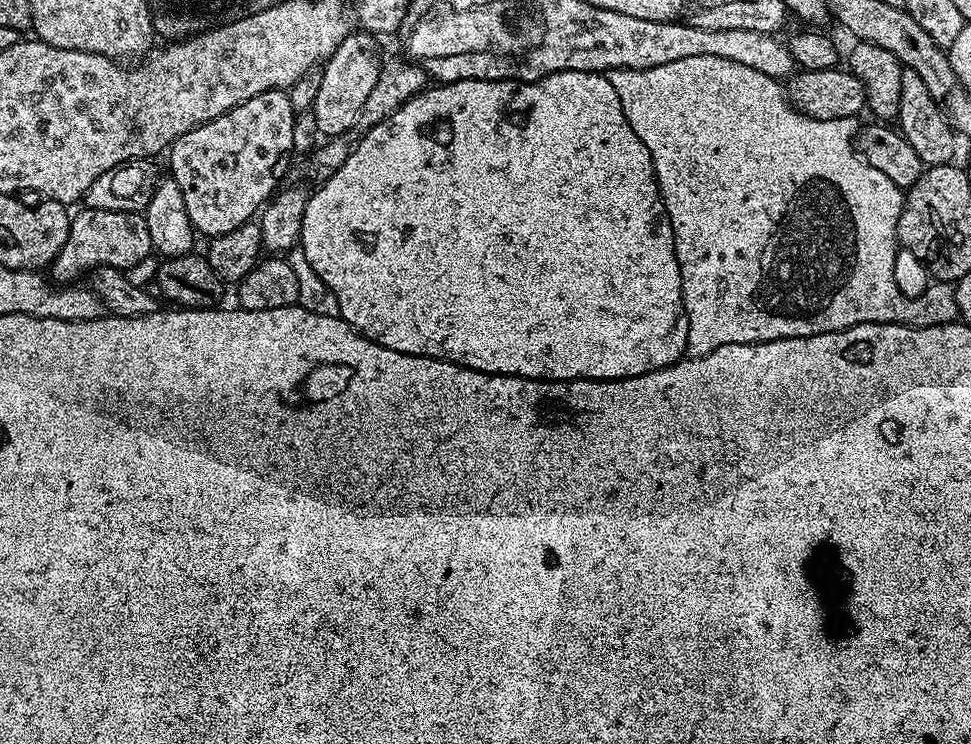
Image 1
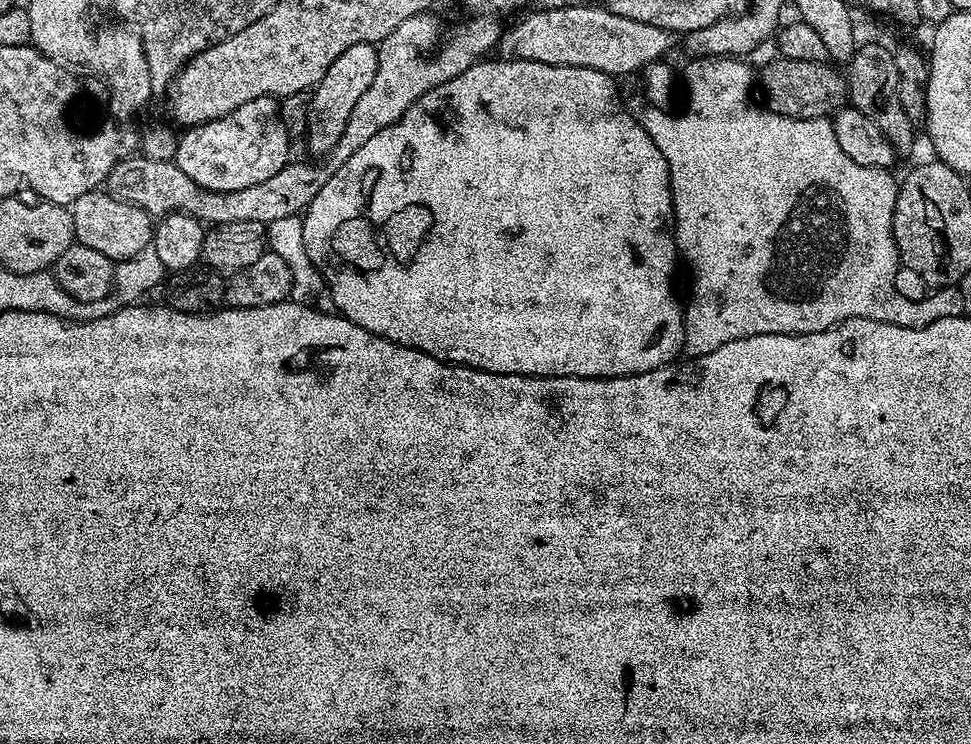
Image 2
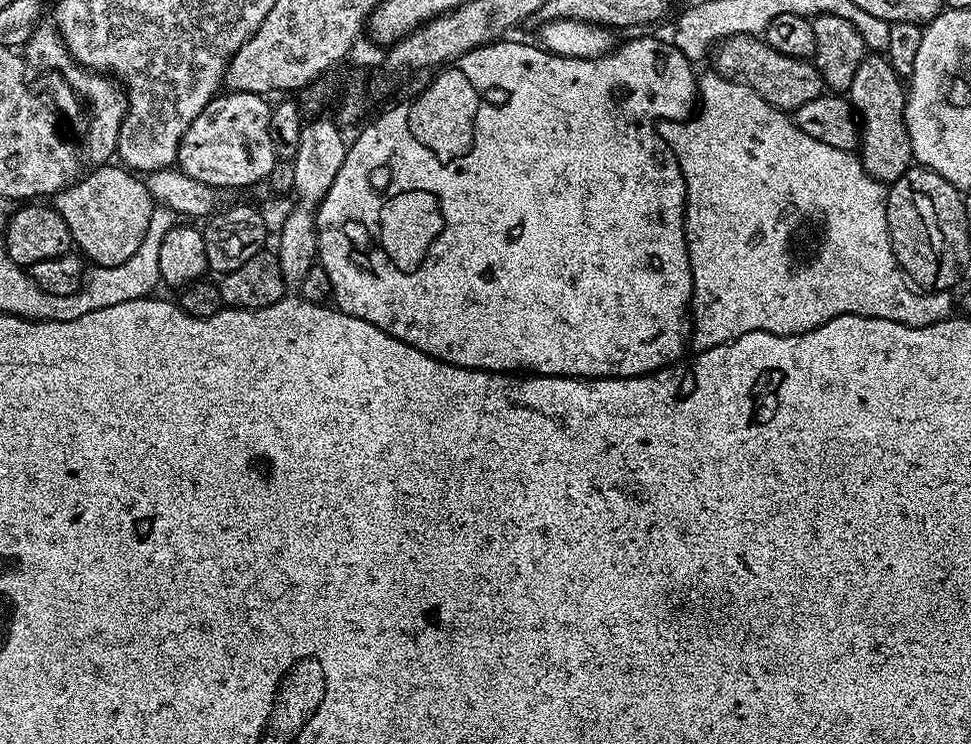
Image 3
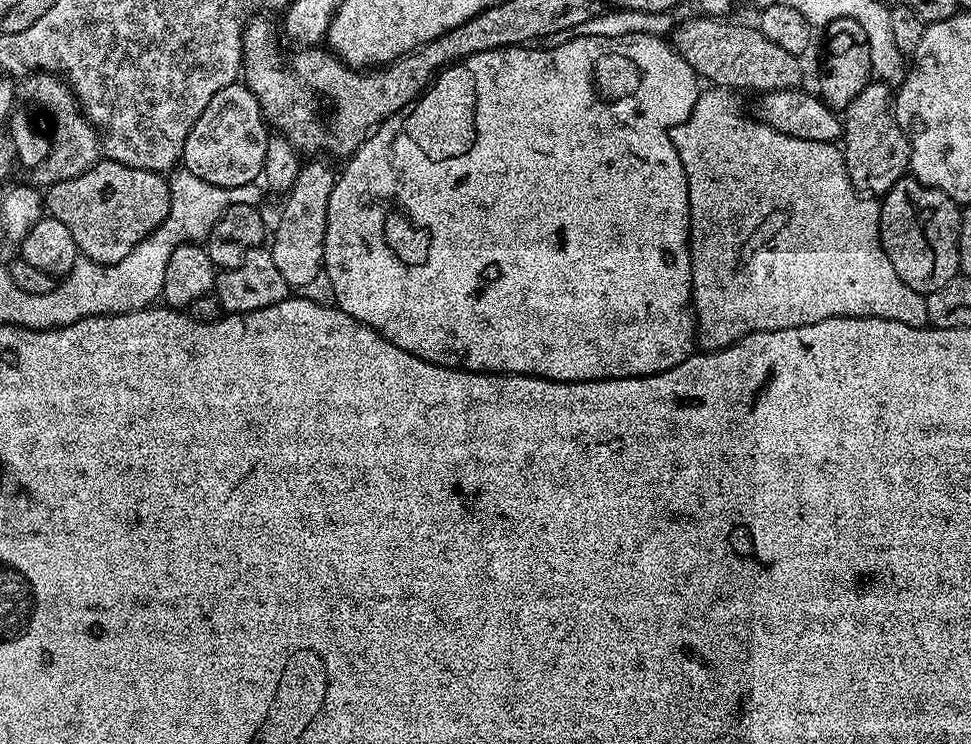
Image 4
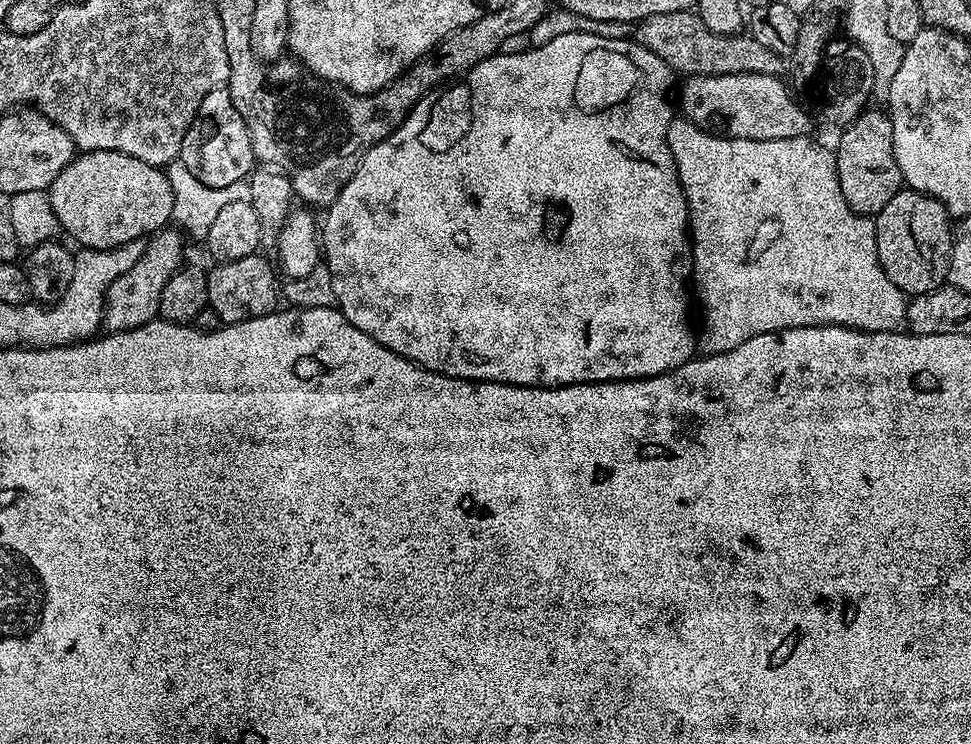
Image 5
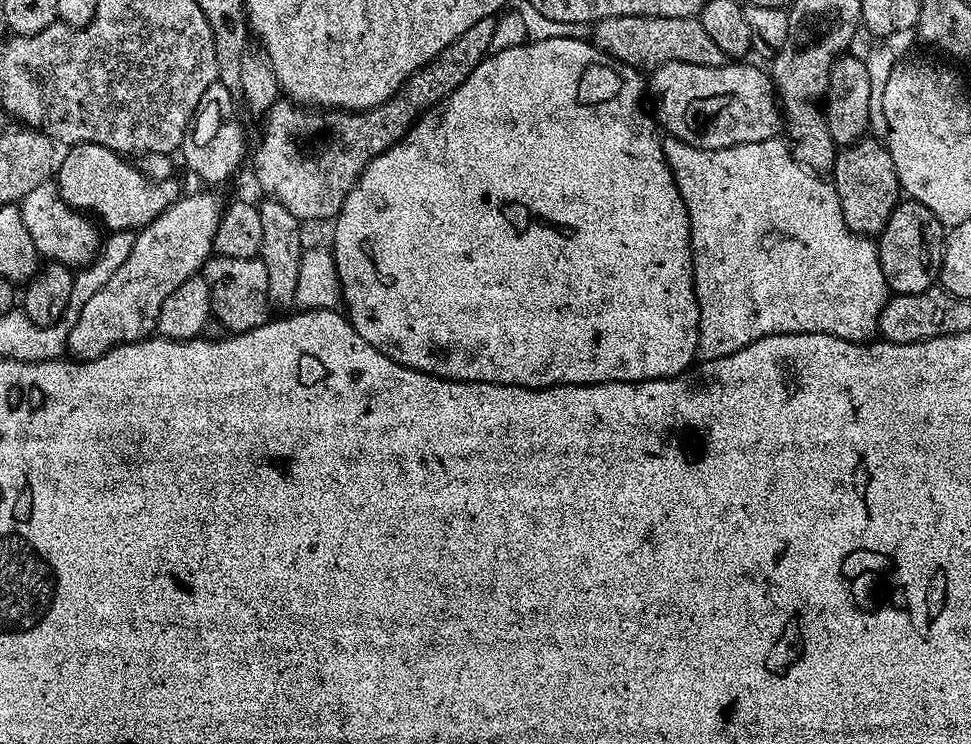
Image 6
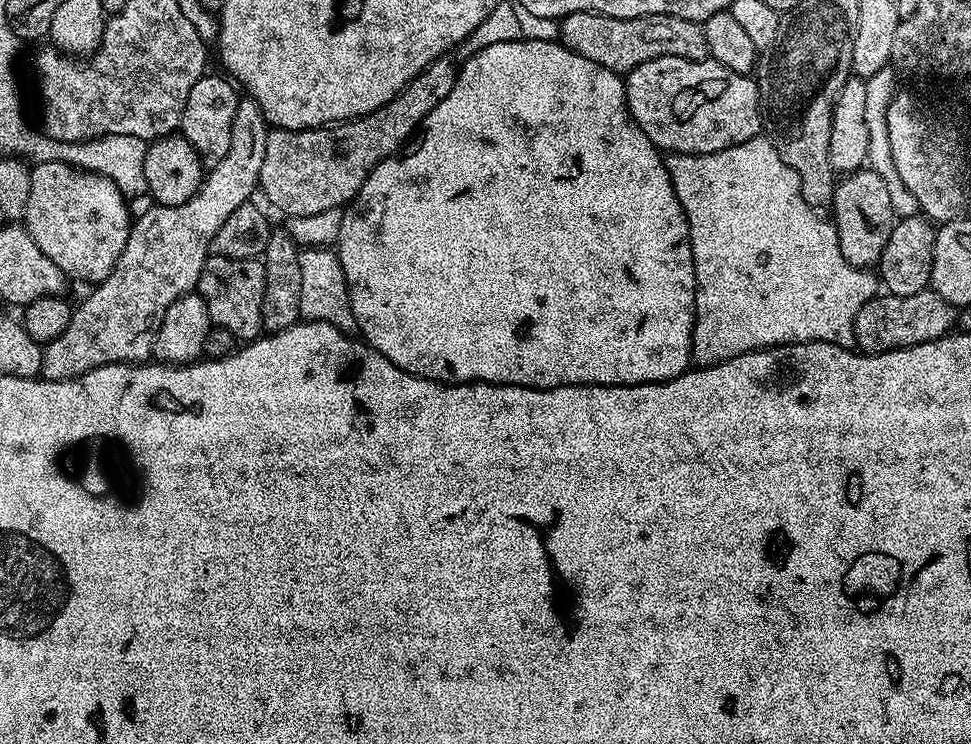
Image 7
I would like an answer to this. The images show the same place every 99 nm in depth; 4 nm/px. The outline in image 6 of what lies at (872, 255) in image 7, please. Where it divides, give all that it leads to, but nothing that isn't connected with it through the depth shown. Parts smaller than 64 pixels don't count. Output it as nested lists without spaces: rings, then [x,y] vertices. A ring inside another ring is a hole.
[[[861,138],[855,144],[841,147],[837,151],[836,165],[832,167],[830,180],[836,185],[846,226],[861,236],[879,237],[902,196],[900,179],[894,170],[894,158],[890,158],[887,143],[876,138]]]

